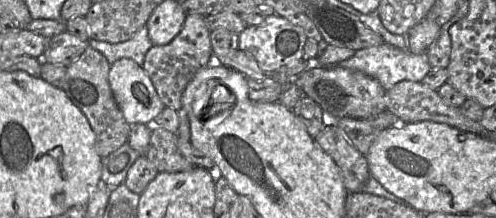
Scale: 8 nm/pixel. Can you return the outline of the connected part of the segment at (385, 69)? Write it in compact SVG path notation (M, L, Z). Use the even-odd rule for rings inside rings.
M387 43L359 49L351 58L341 61L337 66L360 71L376 79L386 91L401 81L420 82L432 69L426 54L415 55L409 50L403 51Z

